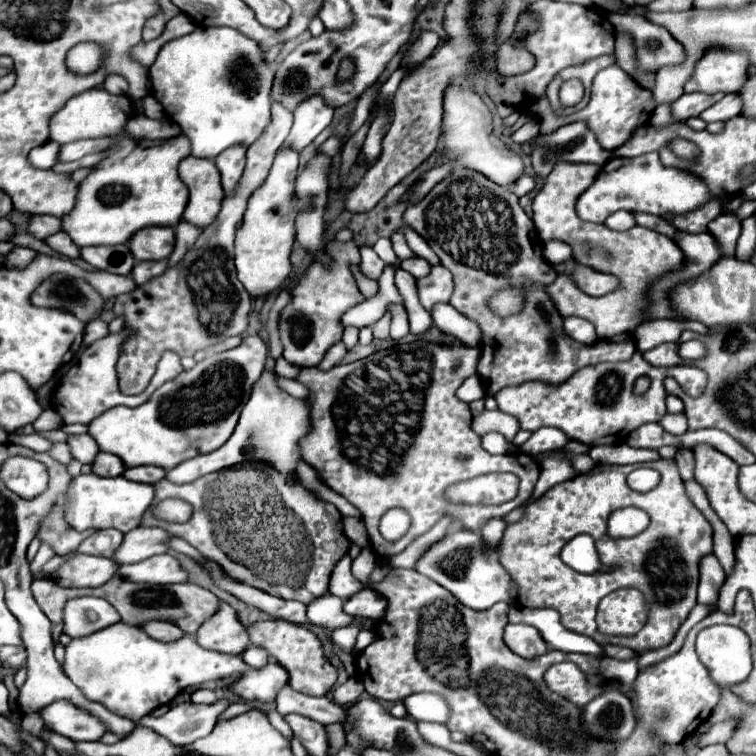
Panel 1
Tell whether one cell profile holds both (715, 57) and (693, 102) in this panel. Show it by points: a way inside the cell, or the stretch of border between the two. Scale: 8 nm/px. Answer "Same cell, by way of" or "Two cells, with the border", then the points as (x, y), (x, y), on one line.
Two cells, with the border (684, 92), (702, 92), (709, 95), (713, 95), (716, 93), (726, 94)

